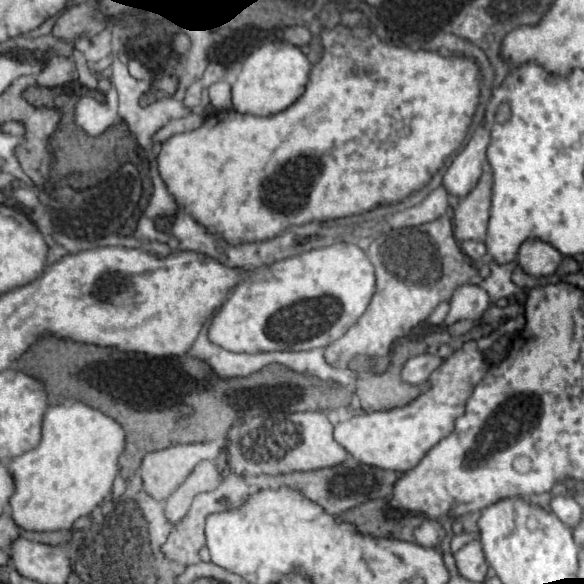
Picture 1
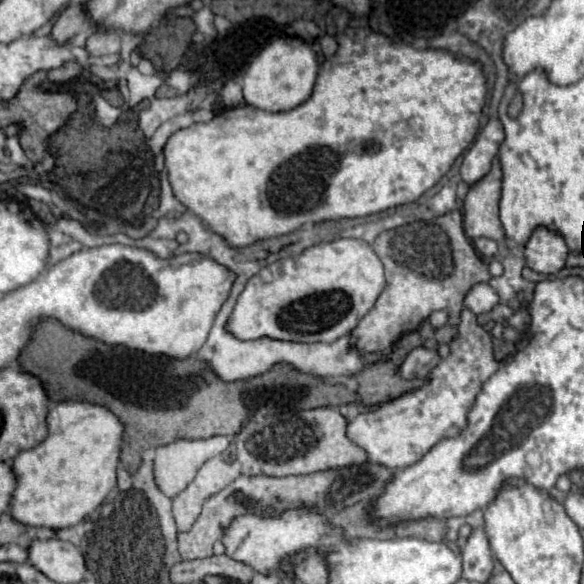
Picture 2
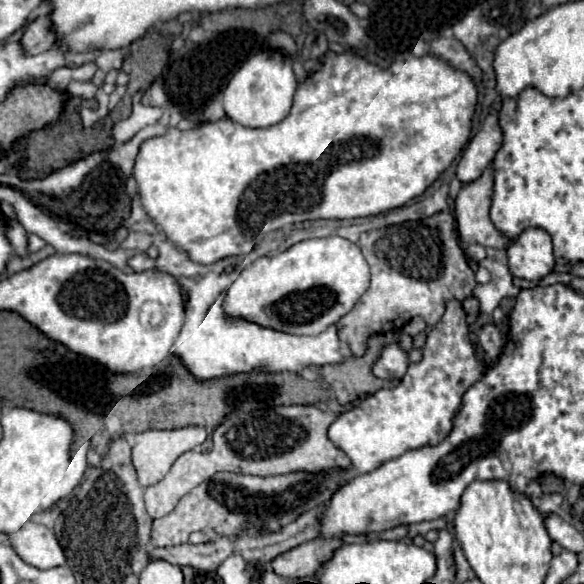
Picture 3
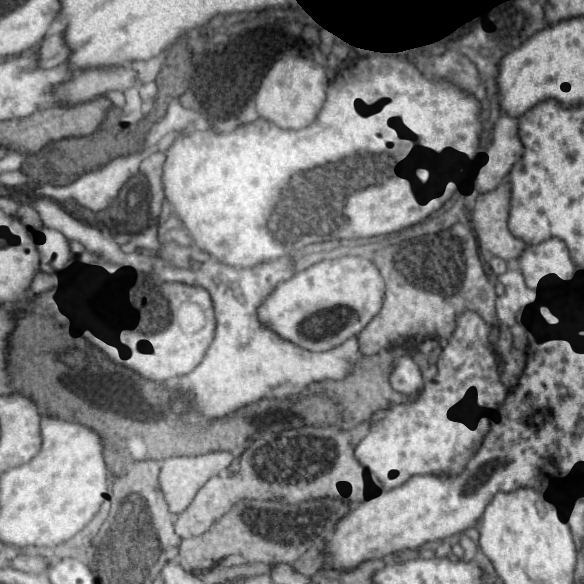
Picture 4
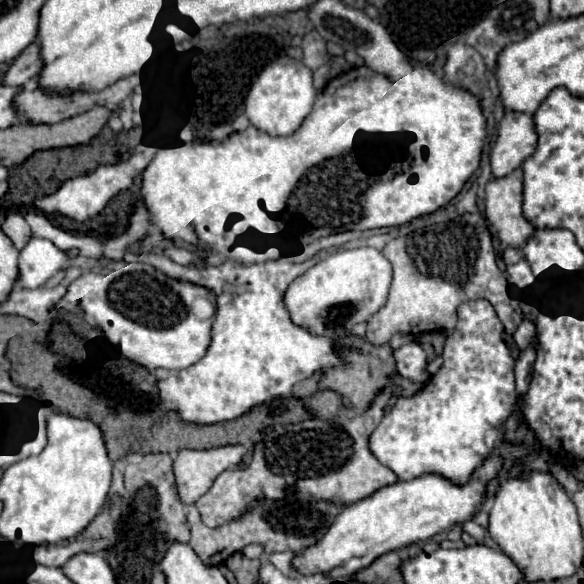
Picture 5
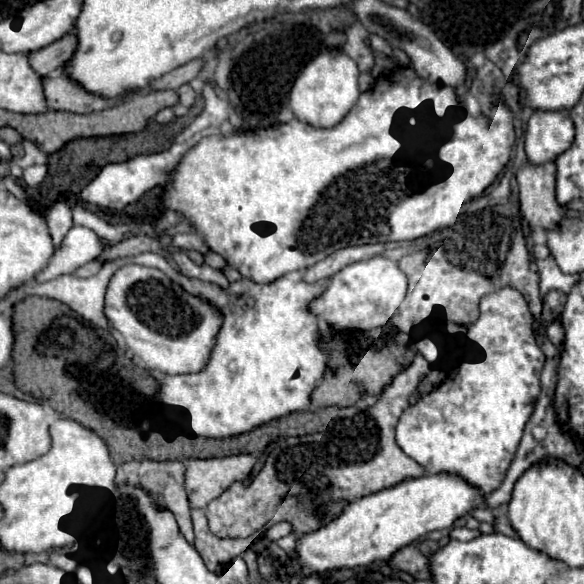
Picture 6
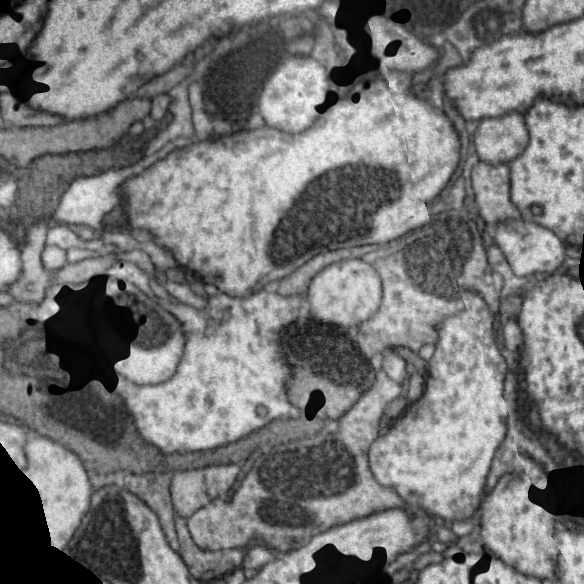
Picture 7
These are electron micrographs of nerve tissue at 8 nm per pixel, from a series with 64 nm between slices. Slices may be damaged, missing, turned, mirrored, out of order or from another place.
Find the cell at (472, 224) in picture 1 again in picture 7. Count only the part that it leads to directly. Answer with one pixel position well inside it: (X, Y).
(492, 184)

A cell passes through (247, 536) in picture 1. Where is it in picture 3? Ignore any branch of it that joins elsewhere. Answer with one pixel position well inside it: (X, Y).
(372, 577)

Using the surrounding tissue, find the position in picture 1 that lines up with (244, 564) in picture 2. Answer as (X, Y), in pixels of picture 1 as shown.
(236, 569)

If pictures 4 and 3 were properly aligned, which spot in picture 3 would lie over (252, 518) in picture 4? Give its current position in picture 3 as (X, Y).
(226, 496)

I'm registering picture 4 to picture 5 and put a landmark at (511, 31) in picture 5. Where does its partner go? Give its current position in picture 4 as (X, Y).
(500, 39)

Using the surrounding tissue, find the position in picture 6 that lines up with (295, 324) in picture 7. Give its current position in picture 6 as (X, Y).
(318, 318)

